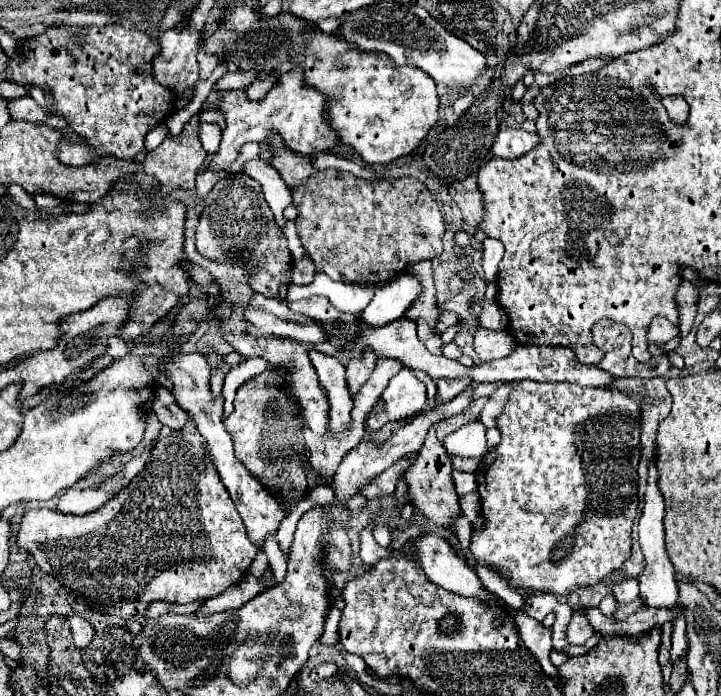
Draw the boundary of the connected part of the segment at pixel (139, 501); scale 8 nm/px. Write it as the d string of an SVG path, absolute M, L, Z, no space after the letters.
M193 422L161 438L153 446L143 472L99 510L83 516L49 508L27 510L21 520L17 542L35 556L45 574L55 576L61 584L79 592L95 612L121 618L143 616L147 604L155 600L187 604L219 596L229 586L243 580L259 550L257 544L249 540L241 516L233 500L229 500L227 488L221 480L215 480L211 458L205 452L199 456L199 432L193 428Z

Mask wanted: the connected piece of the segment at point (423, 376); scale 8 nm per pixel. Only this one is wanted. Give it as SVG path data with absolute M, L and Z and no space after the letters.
M413 370L413 374L417 378L419 378L422 382L425 383L426 385L426 390L427 390L427 397L430 401L434 401L436 395L437 395L437 387L436 387L436 382L429 376L427 373L420 371L420 370Z

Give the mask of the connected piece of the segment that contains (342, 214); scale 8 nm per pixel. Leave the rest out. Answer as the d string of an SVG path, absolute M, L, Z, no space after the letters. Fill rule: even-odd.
M269 132L267 144L271 148L271 166L279 172L279 176L293 192L293 206L297 208L297 218L295 218L297 234L305 248L305 258L293 262L291 284L307 286L315 280L317 272L323 272L337 282L377 286L397 276L407 266L421 260L433 260L443 252L443 244L441 244L443 216L423 182L411 176L395 178L395 180L363 180L353 174L341 174L335 170L317 170L313 168L313 162L309 158L293 150L287 150L283 138L277 132ZM301 170L315 170L307 176L303 190L301 190Z

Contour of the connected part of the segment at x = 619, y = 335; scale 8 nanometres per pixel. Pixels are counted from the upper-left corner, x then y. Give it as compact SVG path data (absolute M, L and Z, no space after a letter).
M604 318L593 325L591 334L593 344L603 352L599 368L613 376L655 378L665 376L671 368L665 354L651 358L651 362L639 364L631 354L631 332L629 328L625 328L625 324Z

